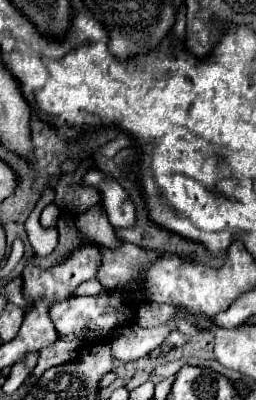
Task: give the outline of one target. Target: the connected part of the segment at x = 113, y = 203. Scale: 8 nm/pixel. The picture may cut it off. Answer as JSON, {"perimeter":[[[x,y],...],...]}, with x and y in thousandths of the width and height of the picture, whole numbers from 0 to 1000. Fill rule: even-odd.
{"perimeter":[[[352,423],[328,443],[328,463],[375,468],[398,483],[398,513],[422,533],[422,553],[438,568],[516,568],[531,553],[523,513],[500,498],[492,478],[430,443],[391,433],[383,423]]]}

